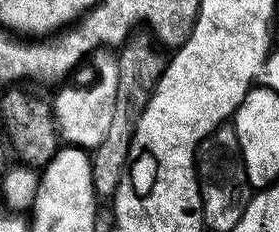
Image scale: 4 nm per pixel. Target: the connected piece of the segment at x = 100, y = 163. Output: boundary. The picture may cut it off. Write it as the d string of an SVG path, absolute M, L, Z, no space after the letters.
M147 32L132 34L118 51L117 104L113 108L113 121L109 123L105 140L101 140L101 144L97 144L97 148L90 151L96 199L114 199L117 188L121 184L123 173L127 170L129 148L133 144L139 113L145 108L145 104L149 104L169 61L168 55L166 53L163 55L162 52L164 53L157 45L156 39Z

